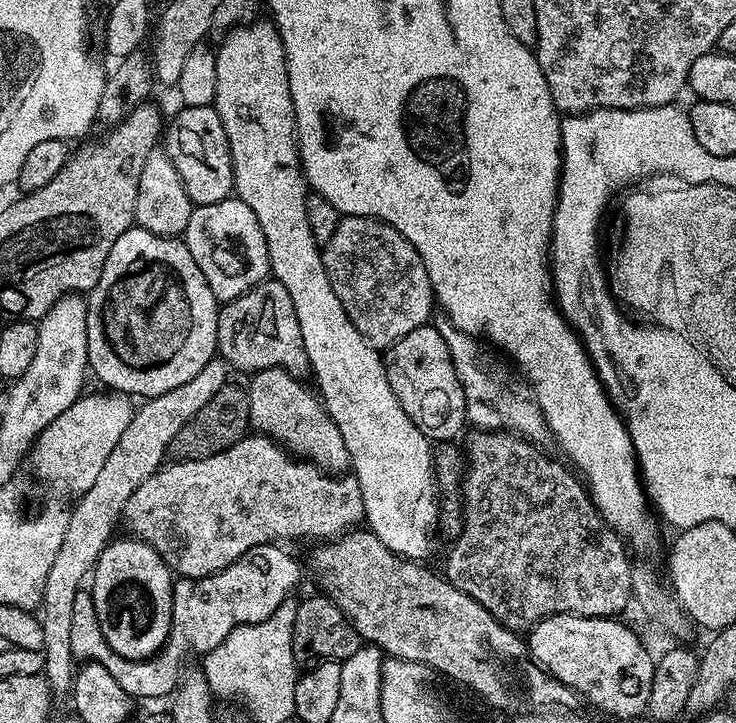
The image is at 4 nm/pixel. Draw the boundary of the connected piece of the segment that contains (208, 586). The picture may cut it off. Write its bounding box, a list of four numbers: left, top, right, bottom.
[70,543,300,701]

